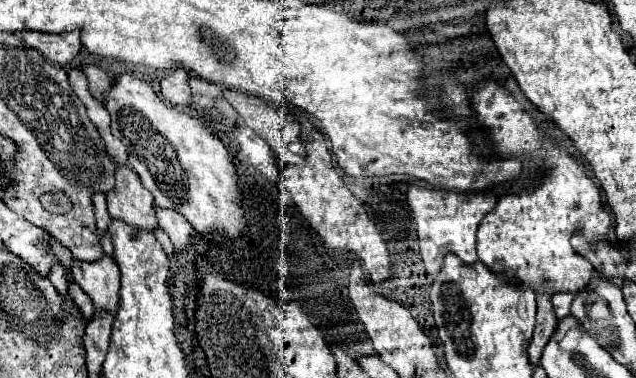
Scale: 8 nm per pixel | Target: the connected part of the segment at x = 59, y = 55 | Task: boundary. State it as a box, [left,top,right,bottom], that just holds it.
[22,30,82,64]

